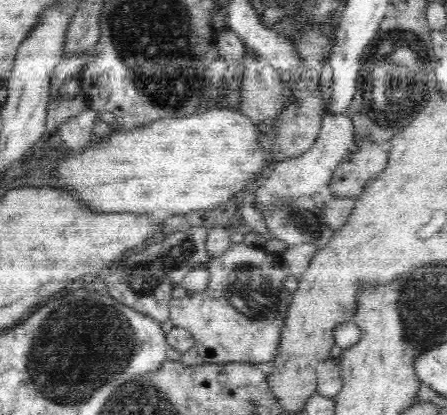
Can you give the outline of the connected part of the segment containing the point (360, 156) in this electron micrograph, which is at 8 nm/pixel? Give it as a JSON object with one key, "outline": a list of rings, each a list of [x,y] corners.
{"outline":[[[362,138],[360,146],[353,148],[325,190],[330,196],[356,197],[364,192],[364,186],[386,171],[388,167],[388,148],[384,144],[375,144],[369,138]]]}

